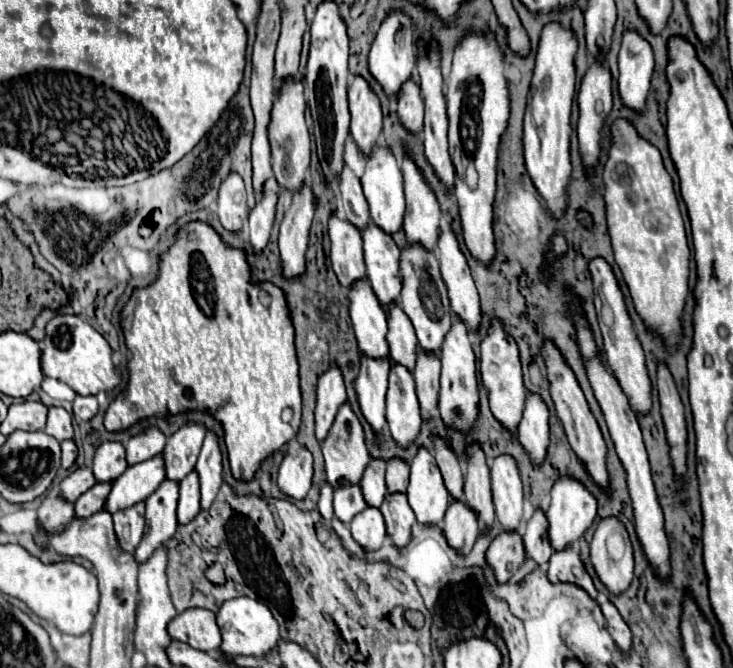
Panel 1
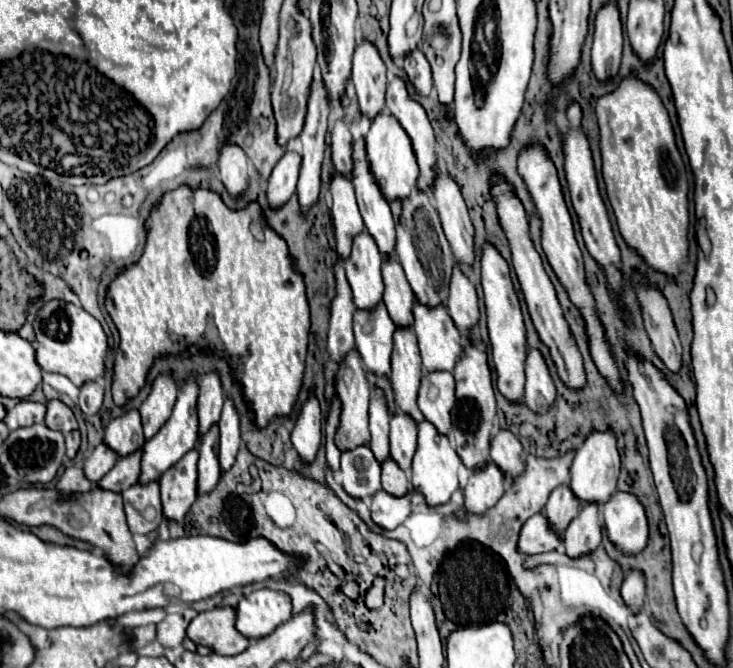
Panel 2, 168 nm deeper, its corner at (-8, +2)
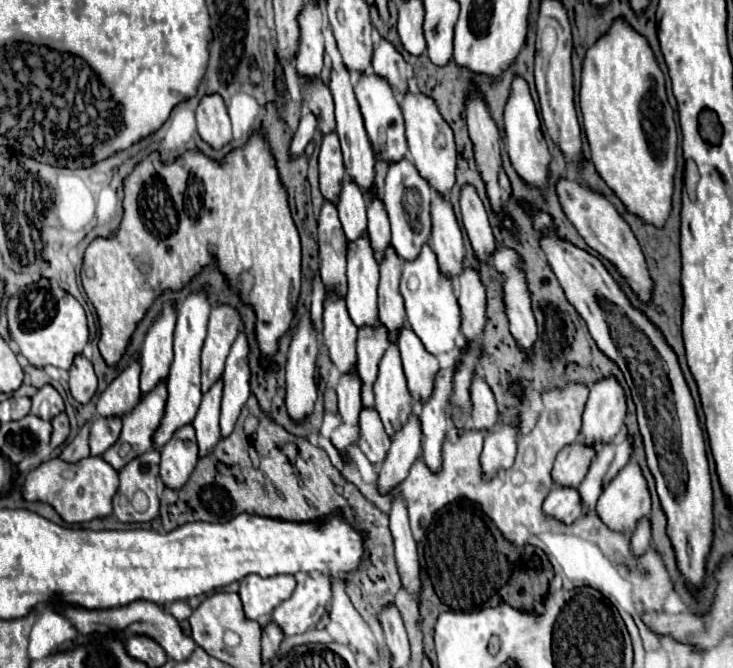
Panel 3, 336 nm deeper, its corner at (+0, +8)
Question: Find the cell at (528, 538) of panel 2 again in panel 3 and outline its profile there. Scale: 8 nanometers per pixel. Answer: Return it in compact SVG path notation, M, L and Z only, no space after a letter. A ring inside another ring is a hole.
M554 486L552 492L548 494L548 498L544 500L544 512L566 524L572 524L574 520L578 520L584 512L578 488Z

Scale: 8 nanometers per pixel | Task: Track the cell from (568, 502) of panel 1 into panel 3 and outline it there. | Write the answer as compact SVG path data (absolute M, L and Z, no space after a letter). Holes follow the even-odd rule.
M606 376L590 386L582 418L582 440L586 444L606 444L616 438L626 422L626 392L614 376Z

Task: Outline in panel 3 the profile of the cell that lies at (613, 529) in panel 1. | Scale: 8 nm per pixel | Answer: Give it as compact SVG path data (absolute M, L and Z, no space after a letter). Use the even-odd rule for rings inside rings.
M628 462L604 488L598 506L602 522L618 532L630 534L636 522L650 514L650 490L638 462Z

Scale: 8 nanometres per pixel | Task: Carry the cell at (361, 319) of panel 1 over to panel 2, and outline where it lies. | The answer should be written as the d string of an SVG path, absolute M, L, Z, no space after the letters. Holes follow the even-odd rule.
M368 232L354 238L352 254L344 262L344 272L352 288L352 300L358 310L372 312L384 298L382 256Z

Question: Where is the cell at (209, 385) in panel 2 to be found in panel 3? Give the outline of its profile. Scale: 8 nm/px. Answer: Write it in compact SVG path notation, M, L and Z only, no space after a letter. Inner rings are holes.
M216 304L212 308L208 336L202 348L202 392L208 392L208 388L224 372L224 362L232 342L238 336L240 324L240 312L234 306Z

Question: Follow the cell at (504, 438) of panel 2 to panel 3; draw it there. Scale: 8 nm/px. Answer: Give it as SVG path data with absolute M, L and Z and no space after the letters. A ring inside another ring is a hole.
M478 372L476 378L472 378L472 420L478 430L492 430L498 420L494 394Z

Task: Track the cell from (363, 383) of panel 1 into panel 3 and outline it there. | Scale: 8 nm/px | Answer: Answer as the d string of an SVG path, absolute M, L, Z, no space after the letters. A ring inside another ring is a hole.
M368 234L348 242L348 292L346 304L356 326L372 326L378 318L378 262Z

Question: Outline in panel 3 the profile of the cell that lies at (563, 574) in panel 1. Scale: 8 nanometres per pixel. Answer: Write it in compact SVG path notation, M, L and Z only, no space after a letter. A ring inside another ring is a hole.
M630 434L624 436L622 440L610 442L608 446L600 446L600 450L596 452L590 464L586 478L578 486L584 508L588 508L590 512L594 510L596 500L600 498L604 486L618 474L620 468L628 464L630 456L632 456L632 436Z

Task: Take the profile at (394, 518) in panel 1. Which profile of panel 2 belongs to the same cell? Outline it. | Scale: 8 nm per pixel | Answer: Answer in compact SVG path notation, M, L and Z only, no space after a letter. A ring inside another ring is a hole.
M392 458L386 460L382 466L382 488L386 492L392 492L392 496L404 496L404 492L410 492L408 476Z

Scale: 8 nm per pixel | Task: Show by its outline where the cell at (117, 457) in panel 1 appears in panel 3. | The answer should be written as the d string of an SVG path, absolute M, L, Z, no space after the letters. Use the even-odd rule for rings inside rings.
M134 354L130 364L106 386L100 394L96 410L100 416L124 416L140 398L140 354Z

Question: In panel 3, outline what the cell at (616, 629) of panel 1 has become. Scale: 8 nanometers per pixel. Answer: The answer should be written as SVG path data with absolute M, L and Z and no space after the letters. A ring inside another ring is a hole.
M640 518L640 522L636 524L634 532L632 532L632 538L630 538L630 544L632 544L632 552L636 556L644 554L644 550L648 550L652 542L652 530L650 530L650 520L648 518Z

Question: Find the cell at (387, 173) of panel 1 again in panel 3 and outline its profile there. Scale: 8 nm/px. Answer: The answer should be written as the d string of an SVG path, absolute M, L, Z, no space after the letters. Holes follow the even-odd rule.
M366 72L358 74L356 100L360 102L366 132L372 142L372 148L378 152L378 158L384 158L386 162L396 162L404 158L408 152L406 134L404 134L404 116L402 116L402 110L394 96L392 86L388 86L388 80L380 78L378 74L366 74Z

